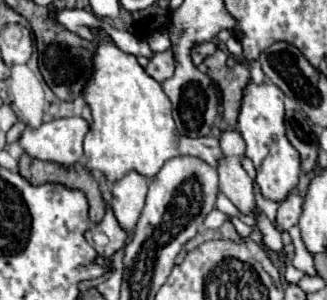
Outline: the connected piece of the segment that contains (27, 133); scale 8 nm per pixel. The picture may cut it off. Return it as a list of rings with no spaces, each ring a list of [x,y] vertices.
[[[78,116],[50,120],[38,128],[26,128],[18,138],[18,146],[38,160],[76,164],[82,156],[82,140],[86,132],[88,122]]]

